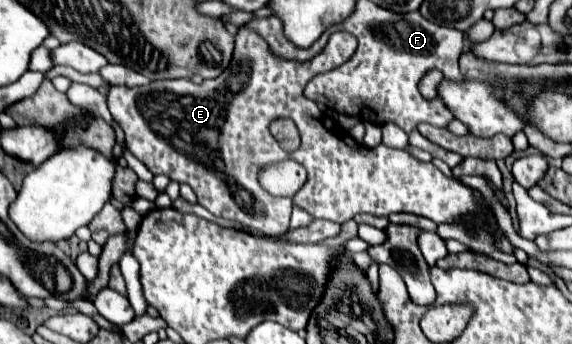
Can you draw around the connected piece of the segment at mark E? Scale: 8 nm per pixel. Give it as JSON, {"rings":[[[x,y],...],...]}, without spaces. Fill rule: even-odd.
{"rings":[[[246,25],[238,27],[234,39],[230,67],[216,79],[208,79],[200,85],[190,79],[172,79],[152,81],[132,89],[110,89],[108,109],[122,127],[130,153],[154,175],[166,175],[176,183],[188,183],[198,203],[212,215],[254,227],[266,235],[288,231],[294,203],[314,219],[328,219],[334,223],[346,223],[358,213],[388,217],[404,211],[428,217],[434,223],[458,223],[472,231],[476,223],[466,221],[466,215],[472,215],[492,237],[496,249],[514,253],[514,245],[500,225],[490,225],[488,221],[488,213],[494,213],[492,205],[484,197],[480,201],[472,187],[446,177],[432,163],[416,161],[404,149],[386,145],[368,149],[356,143],[336,119],[324,115],[314,101],[304,97],[304,87],[314,75],[330,71],[354,55],[354,35],[346,31],[334,33],[322,53],[306,63],[274,59],[266,41],[254,35]],[[280,117],[288,117],[298,125],[302,143],[294,153],[284,153],[270,135],[270,123]],[[282,159],[294,159],[308,169],[308,181],[294,199],[272,197],[260,189],[256,179],[262,165]],[[244,191],[252,199],[244,199]]]}

